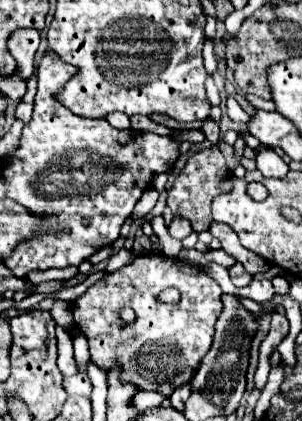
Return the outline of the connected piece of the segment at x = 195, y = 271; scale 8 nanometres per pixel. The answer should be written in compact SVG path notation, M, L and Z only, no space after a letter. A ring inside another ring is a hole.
M159 251L143 253L133 259L133 263L117 269L115 273L107 273L101 281L91 285L85 295L75 299L73 303L73 317L77 329L87 337L89 341L89 353L91 361L107 373L107 369L115 369L119 365L123 381L131 381L131 385L137 385L139 391L155 391L163 397L171 397L171 393L189 381L199 367L199 361L205 357L213 343L213 331L215 321L219 319L221 307L221 287L197 265L185 263L181 259L171 259ZM175 287L181 291L181 301L177 305L161 303L159 293L163 289ZM127 305L135 311L135 321L131 325L123 325L123 319L119 317L119 309Z

